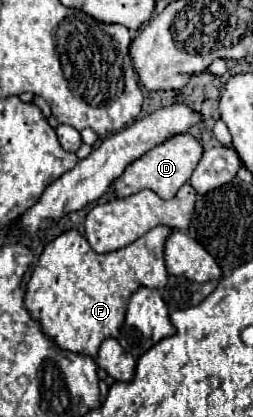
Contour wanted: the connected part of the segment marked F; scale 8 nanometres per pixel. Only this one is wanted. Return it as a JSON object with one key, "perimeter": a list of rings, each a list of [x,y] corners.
{"perimeter":[[[157,226],[125,248],[97,254],[97,252],[93,252],[93,248],[89,246],[89,242],[85,240],[85,236],[79,230],[71,228],[71,230],[63,232],[61,236],[51,240],[45,246],[45,250],[41,252],[39,264],[35,266],[33,276],[27,284],[25,308],[35,318],[41,320],[43,332],[47,336],[51,336],[55,340],[55,344],[59,344],[61,348],[71,350],[71,352],[97,356],[97,350],[105,338],[117,338],[119,336],[119,328],[121,328],[123,318],[125,318],[129,296],[139,286],[163,288],[163,284],[165,284],[163,278],[167,278],[167,272],[163,276],[163,260],[165,260],[163,250],[165,250],[165,240],[169,234],[171,234],[169,226]]]}

